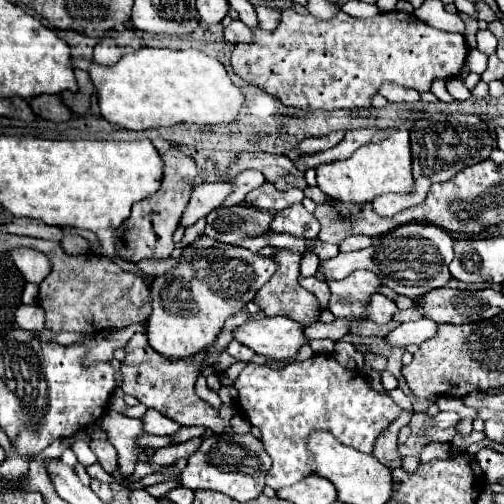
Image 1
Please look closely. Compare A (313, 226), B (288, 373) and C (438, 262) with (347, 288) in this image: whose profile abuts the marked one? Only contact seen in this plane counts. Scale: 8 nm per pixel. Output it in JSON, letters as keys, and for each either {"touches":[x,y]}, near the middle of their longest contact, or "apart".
{"A":"apart","B":"apart","C":{"touches":[355,270]}}

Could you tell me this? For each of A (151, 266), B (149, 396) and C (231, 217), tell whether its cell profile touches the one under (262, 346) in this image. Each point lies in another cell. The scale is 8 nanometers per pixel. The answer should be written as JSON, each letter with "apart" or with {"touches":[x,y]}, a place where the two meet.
{"A":"apart","B":{"touches":[237,326]},"C":"apart"}

